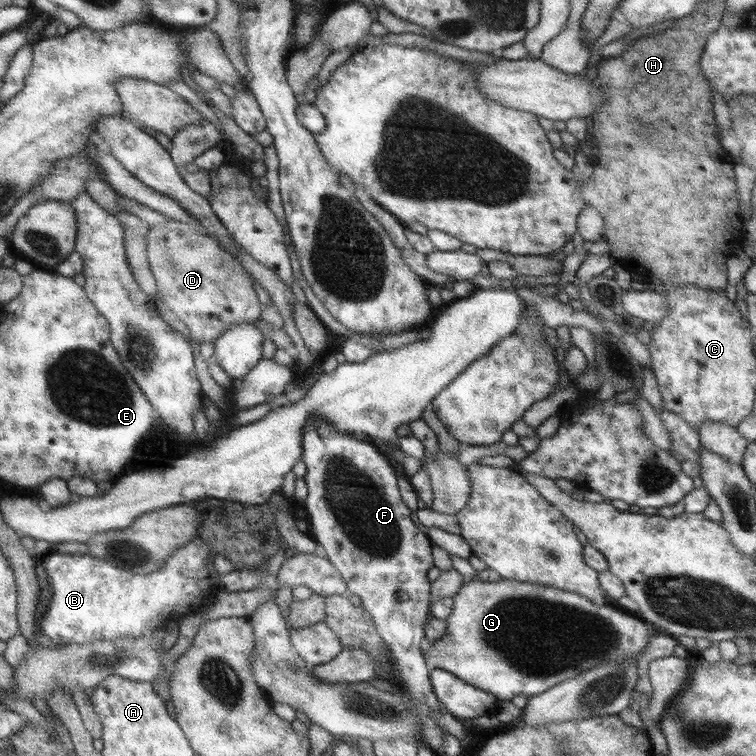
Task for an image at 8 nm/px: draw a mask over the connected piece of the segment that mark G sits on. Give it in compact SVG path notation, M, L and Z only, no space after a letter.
M474 578L468 583L463 583L460 590L456 593L456 596L453 596L453 609L446 620L446 626L448 626L448 628L446 628L446 635L444 635L444 637L428 646L428 649L424 650L424 648L422 648L422 654L427 664L430 664L430 666L433 665L434 669L446 670L446 672L454 674L454 676L461 678L464 682L467 682L467 684L491 693L495 696L497 701L512 701L515 696L520 694L532 696L544 693L546 690L552 688L552 686L560 684L560 682L564 682L569 678L574 678L578 676L578 674L590 671L600 665L606 665L606 663L622 664L622 662L626 662L628 659L638 660L638 657L644 653L644 649L648 646L650 637L656 632L656 628L654 628L651 623L647 624L647 622L643 621L638 615L630 614L620 608L616 609L605 604L598 606L584 596L557 589L556 587L508 580L507 578L503 578L500 582L482 582Z

